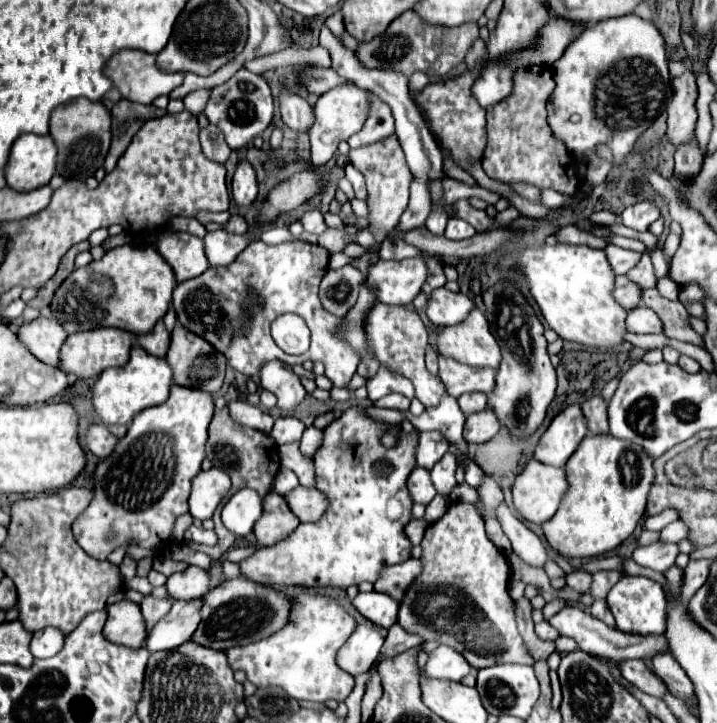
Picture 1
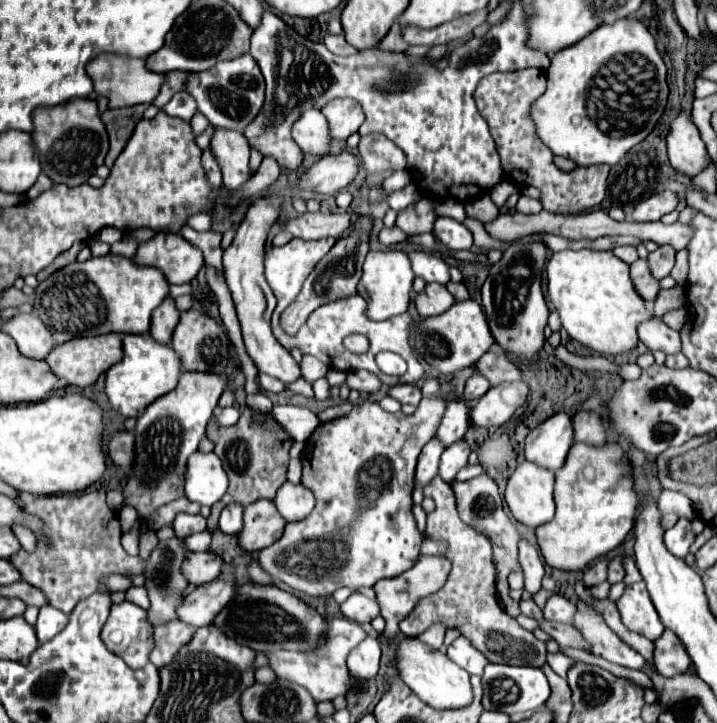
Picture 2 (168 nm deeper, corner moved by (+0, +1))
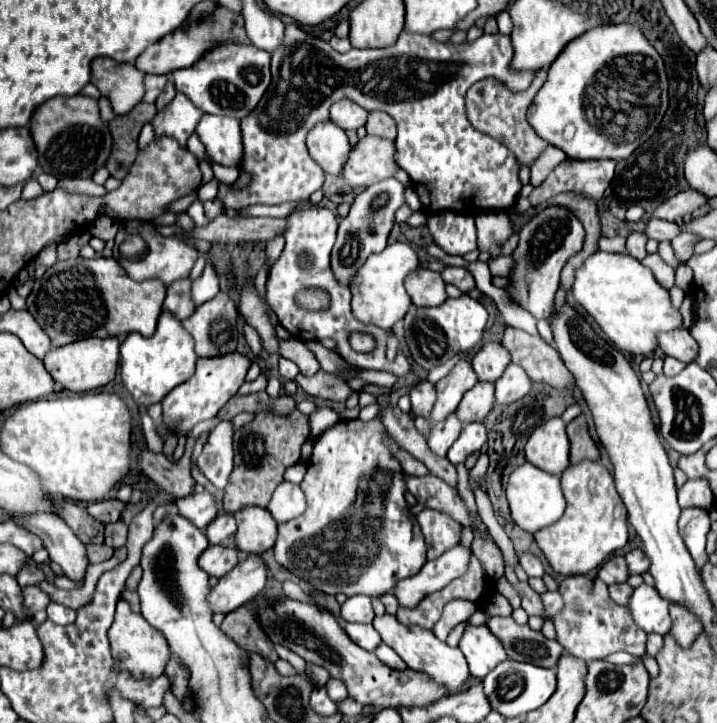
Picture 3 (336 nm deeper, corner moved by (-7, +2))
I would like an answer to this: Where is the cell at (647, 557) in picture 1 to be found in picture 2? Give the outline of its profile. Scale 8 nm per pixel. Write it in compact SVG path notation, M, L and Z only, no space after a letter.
M681 518L673 528L669 528L665 532L665 546L669 548L671 554L675 554L679 558L687 556L693 540L695 540L695 534L691 530L691 520L687 520L687 518Z

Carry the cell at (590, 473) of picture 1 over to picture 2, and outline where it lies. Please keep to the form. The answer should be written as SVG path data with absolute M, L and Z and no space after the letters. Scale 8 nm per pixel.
M573 444L563 468L555 472L555 504L557 504L555 518L535 530L539 550L547 566L557 570L577 572L583 570L595 558L615 550L631 532L637 506L637 494L633 490L633 468L625 452L617 444L605 444L603 448Z

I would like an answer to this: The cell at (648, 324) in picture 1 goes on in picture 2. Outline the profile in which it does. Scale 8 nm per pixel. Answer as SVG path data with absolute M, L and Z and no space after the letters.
M651 318L649 322L643 322L639 326L639 340L651 352L657 352L657 350L663 354L679 354L681 352L679 332L665 326L659 318Z

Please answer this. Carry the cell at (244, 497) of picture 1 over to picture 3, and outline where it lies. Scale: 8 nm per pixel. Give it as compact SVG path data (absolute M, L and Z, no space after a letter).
M222 513L222 515L218 515L218 517L208 525L206 537L208 537L208 541L210 541L212 545L224 543L224 541L228 541L228 539L234 537L236 529L238 529L236 519L234 519L232 515L228 515L228 513Z

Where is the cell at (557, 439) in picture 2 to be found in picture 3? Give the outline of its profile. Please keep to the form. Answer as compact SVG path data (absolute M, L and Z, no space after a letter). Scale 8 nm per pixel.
M554 417L540 425L528 439L526 459L546 469L552 475L562 475L562 471L570 465L570 441L566 435L566 423L560 417Z

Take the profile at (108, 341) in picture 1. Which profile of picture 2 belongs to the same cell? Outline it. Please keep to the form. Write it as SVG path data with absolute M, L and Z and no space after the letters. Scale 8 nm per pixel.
M103 334L93 338L73 338L65 344L55 346L45 362L57 378L67 380L67 384L77 388L87 388L97 382L97 378L109 370L117 360L121 360L121 334Z

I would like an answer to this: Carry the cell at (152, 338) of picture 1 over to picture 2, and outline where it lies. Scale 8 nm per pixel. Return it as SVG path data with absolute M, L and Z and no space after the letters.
M167 296L155 310L151 316L151 330L149 334L157 340L157 342L171 342L171 334L175 330L179 322L179 310L175 306L175 300L171 296Z

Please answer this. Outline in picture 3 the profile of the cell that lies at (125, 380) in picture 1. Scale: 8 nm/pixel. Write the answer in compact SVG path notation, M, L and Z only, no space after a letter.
M162 313L158 319L156 333L152 337L142 337L140 333L130 333L120 345L120 375L122 383L138 405L160 403L174 387L182 385L194 375L196 365L194 341L188 331L170 313Z

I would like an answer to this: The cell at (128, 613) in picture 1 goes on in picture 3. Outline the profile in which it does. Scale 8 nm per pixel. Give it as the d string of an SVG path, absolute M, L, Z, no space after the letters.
M124 599L118 601L116 607L116 617L114 623L108 631L108 639L110 645L114 649L114 661L116 661L116 669L128 669L134 677L158 677L164 673L164 665L168 661L170 649L168 649L168 641L164 641L164 635L158 629L152 629L148 625L148 621L144 621L142 613L136 613Z

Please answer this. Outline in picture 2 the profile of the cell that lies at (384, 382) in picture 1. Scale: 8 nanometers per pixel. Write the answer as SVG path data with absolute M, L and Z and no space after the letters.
M397 384L389 390L389 396L399 400L401 404L411 404L417 406L421 402L421 388L413 384Z

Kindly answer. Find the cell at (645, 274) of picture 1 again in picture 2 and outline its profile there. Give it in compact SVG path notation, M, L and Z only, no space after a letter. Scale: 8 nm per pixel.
M659 246L659 250L649 254L649 266L655 278L665 278L669 276L673 264L675 264L675 254L677 250L673 250L673 246Z

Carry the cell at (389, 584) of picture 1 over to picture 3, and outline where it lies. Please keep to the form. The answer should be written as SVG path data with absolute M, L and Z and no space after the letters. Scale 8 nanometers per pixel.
M456 545L442 553L438 559L426 561L420 573L402 579L394 585L392 593L396 595L398 605L408 609L416 607L426 595L444 589L452 579L460 577L466 571L470 555L472 555L470 549Z

